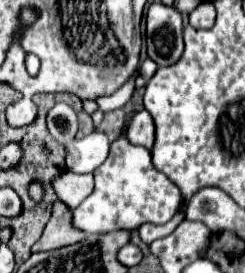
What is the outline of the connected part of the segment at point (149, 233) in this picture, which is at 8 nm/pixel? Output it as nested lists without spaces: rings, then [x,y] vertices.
[[[176,212],[176,214],[172,216],[172,220],[166,222],[166,224],[162,224],[162,226],[142,224],[140,230],[138,230],[138,234],[140,234],[140,238],[142,238],[144,244],[150,244],[150,242],[154,242],[156,238],[164,238],[164,236],[168,236],[170,232],[174,232],[174,228],[176,228],[176,224],[180,224],[180,220],[184,220],[184,212]]]

